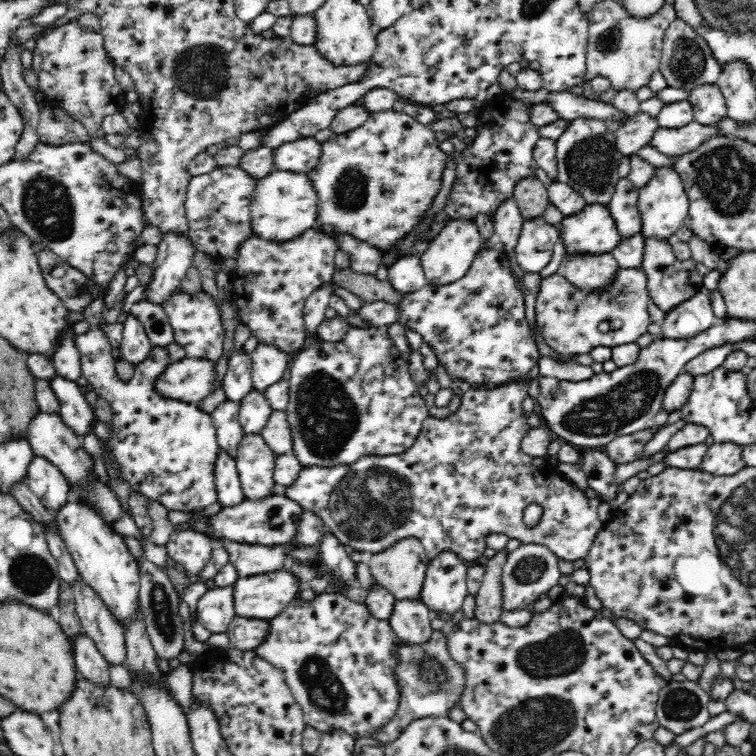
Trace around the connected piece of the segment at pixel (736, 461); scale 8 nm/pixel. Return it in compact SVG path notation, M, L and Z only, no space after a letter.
M715 442L708 447L700 469L712 473L713 475L736 474L736 472L746 468L746 461L744 461L744 457L742 457L742 452L744 452L744 445L733 442Z

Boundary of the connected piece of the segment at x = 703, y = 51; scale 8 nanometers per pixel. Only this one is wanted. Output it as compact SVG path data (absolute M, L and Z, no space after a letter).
M676 18L664 31L659 71L668 88L679 88L690 92L694 90L695 85L717 84L722 67L712 56L711 48L707 45L706 40L698 36L696 31L683 20Z

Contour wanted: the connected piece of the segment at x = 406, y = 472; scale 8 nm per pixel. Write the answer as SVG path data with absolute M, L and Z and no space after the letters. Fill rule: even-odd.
M515 380L512 383L496 387L474 387L470 388L461 396L461 406L455 414L448 415L444 420L438 420L431 415L423 420L420 432L414 444L402 454L392 454L390 456L362 456L352 464L338 464L335 467L321 467L318 465L303 467L296 478L296 482L290 487L286 487L286 496L294 503L301 506L304 511L316 513L328 530L334 533L342 545L351 552L359 555L361 552L376 554L388 550L396 542L406 538L416 538L424 547L430 560L440 556L442 552L451 552L461 558L464 562L474 562L484 556L486 550L485 536L489 532L505 534L509 539L516 538L526 544L541 544L547 546L559 559L572 562L578 558L586 558L596 535L604 523L599 519L598 509L601 501L598 498L589 498L583 490L578 490L568 481L562 479L556 472L556 466L542 457L528 456L521 449L521 440L524 432L529 429L527 418L522 417L522 402L528 396L526 394L528 384L522 384L522 380ZM530 508L538 508L543 511L542 518L536 526L529 527L523 521L523 513Z

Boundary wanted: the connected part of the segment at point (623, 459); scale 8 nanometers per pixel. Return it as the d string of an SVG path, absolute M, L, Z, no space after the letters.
M662 425L659 427L648 426L632 434L615 438L612 442L606 444L606 446L599 448L599 451L606 454L616 466L628 464L628 462L638 460L640 456L644 454L646 444L648 444L663 427Z

